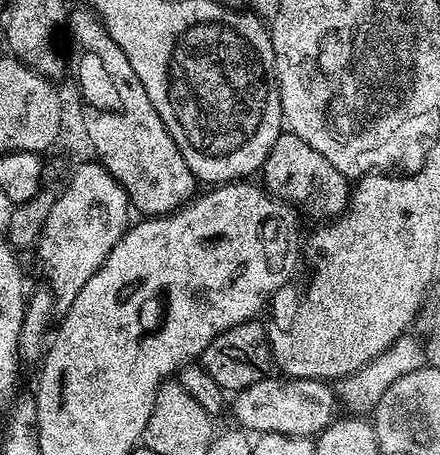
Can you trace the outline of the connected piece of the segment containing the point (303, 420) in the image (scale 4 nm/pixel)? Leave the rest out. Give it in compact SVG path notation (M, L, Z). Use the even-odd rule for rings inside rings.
M267 376L252 384L246 390L233 395L234 418L243 431L260 434L287 434L297 438L317 436L335 421L334 406L336 394L325 381L317 378L288 378L285 376ZM312 396L318 398L318 410L322 406L322 422L312 418Z

